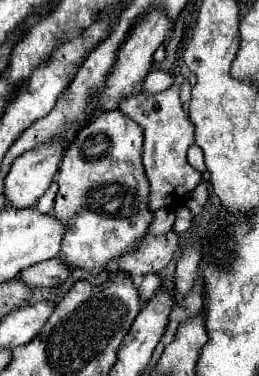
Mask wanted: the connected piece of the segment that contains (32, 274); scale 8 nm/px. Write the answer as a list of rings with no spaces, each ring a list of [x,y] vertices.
[[[52,257],[48,261],[42,261],[30,269],[24,269],[20,273],[20,279],[24,279],[24,283],[30,287],[30,289],[36,289],[36,287],[56,287],[60,283],[64,283],[68,277],[70,277],[72,269],[70,265],[66,265],[60,257]]]

